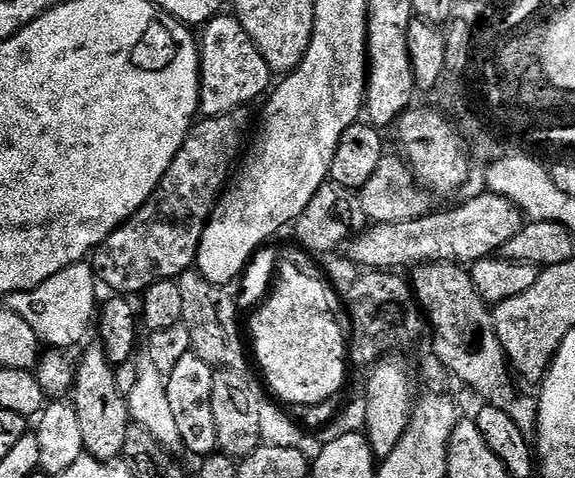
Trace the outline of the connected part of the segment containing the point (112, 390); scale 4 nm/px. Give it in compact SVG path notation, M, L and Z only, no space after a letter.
M92 344L75 366L75 380L69 398L81 424L84 451L102 462L114 462L125 448L125 432L133 425L127 399L115 383L115 367L107 361L102 346Z

